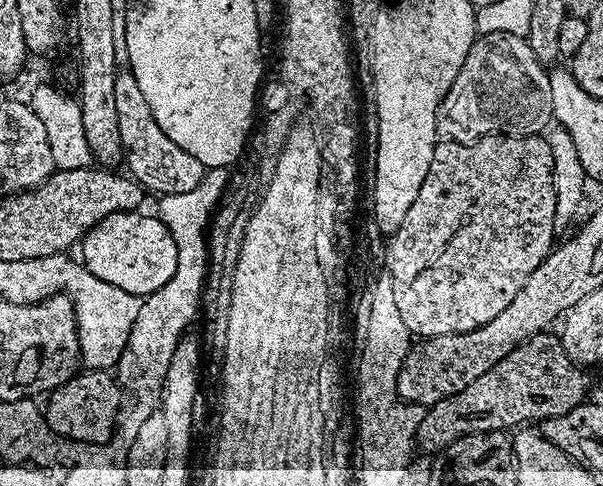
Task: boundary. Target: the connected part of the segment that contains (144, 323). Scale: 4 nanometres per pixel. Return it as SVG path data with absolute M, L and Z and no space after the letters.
M209 167L205 170L202 181L194 185L194 189L187 190L186 193L174 193L173 195L161 195L160 211L158 217L170 229L170 233L176 242L178 249L178 265L174 269L174 277L166 281L160 289L154 293L143 296L138 309L138 317L134 320L134 329L130 329L130 337L126 341L126 349L122 353L120 360L116 362L114 368L115 378L125 392L132 394L132 404L127 404L126 415L132 425L137 425L146 417L158 410L160 396L164 394L164 382L166 381L166 369L170 369L170 357L174 355L174 349L178 341L189 330L192 322L198 319L200 310L200 294L204 292L204 279L208 276L208 228L210 220L220 205L220 198L224 195L224 190L228 184L229 168Z

